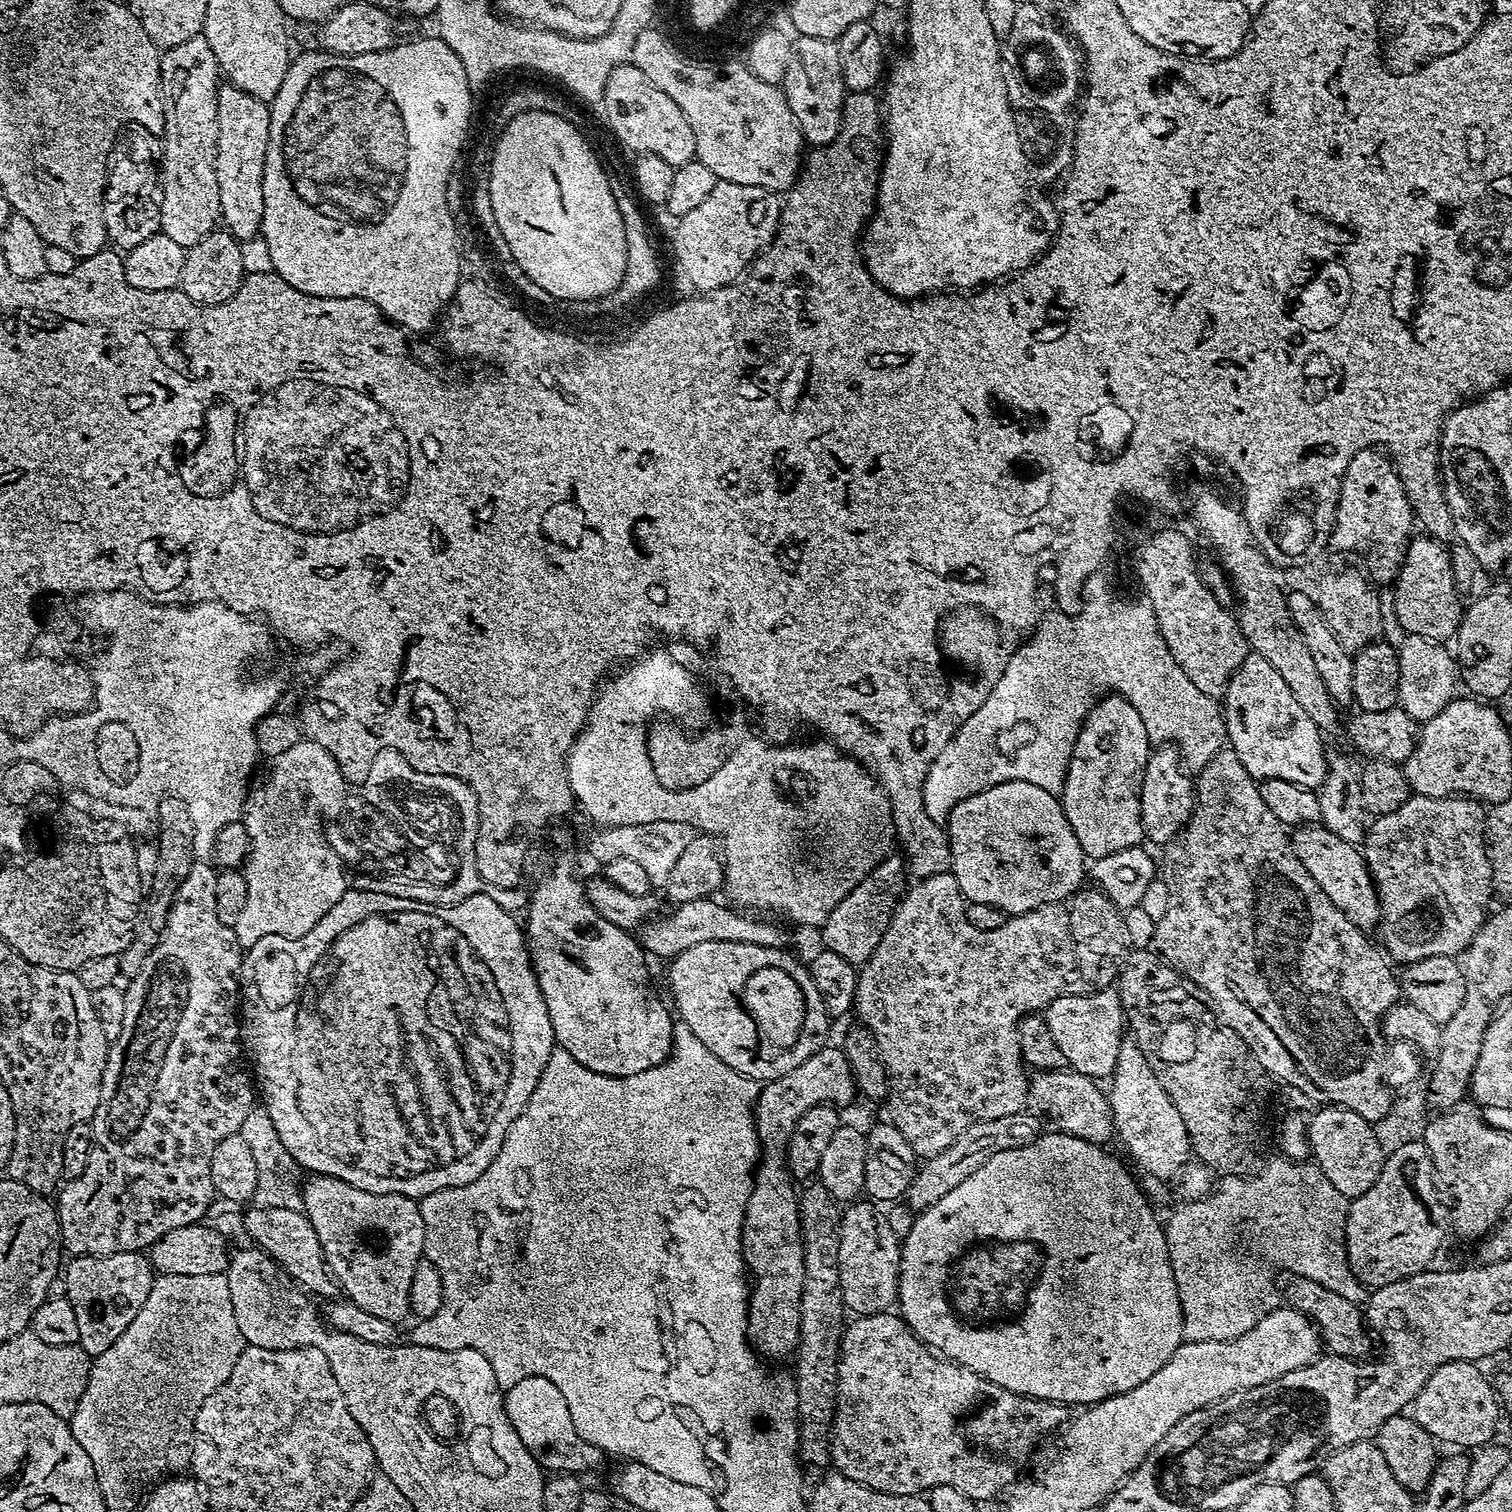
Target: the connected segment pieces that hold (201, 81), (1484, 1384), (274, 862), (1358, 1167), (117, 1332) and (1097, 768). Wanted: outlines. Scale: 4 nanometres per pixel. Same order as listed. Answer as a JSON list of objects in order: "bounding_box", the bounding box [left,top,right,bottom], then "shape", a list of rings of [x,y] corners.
[{"bounding_box":[163,34,224,250],"shape":[[[201,34],[171,49],[172,60],[184,81],[176,96],[176,165],[164,186],[163,235],[174,238],[185,250],[195,249],[211,232],[217,231],[224,211],[220,183],[220,142],[222,139],[222,71],[216,45]]]},{"bounding_box":[1414,1360,1502,1450],"shape":[[[1470,1360],[1446,1362],[1446,1366],[1438,1366],[1434,1374],[1426,1382],[1426,1386],[1417,1394],[1414,1407],[1414,1419],[1425,1428],[1441,1445],[1453,1444],[1456,1450],[1475,1450],[1497,1439],[1496,1431],[1502,1421],[1502,1405],[1493,1381],[1487,1380],[1479,1372],[1477,1365]]]},{"bounding_box":[235,824,346,950],"shape":[[[251,824],[248,832],[251,853],[246,861],[246,906],[235,926],[241,949],[247,950],[254,946],[254,942],[258,942],[258,938],[267,936],[305,936],[307,932],[314,930],[317,922],[342,898],[346,890],[346,864],[333,852],[328,852],[324,844],[320,844],[320,840],[316,840],[316,832],[312,832],[312,828],[296,832],[296,828],[264,828],[264,824]]]},{"bounding_box":[1308,1106,1385,1198],"shape":[[[1327,1106],[1310,1120],[1308,1147],[1324,1177],[1345,1198],[1362,1197],[1375,1184],[1383,1169],[1385,1157],[1376,1137],[1376,1129],[1354,1110],[1343,1106]]]},{"bounding_box":[63,1252,153,1358],"shape":[[[124,1252],[113,1258],[80,1258],[72,1262],[64,1272],[63,1295],[72,1307],[79,1351],[85,1357],[95,1358],[110,1350],[130,1322],[134,1322],[146,1298],[150,1298],[153,1283],[151,1261],[144,1252]]]},{"bounding_box":[1062,695,1149,857],"shape":[[[1107,695],[1090,709],[1077,735],[1062,789],[1064,813],[1085,857],[1135,848],[1145,839],[1140,791],[1144,789],[1144,768],[1149,755],[1142,717],[1127,696]]]}]

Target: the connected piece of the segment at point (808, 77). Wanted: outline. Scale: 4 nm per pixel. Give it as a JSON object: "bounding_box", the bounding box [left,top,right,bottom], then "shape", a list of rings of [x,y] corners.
{"bounding_box":[786,35,846,145],"shape":[[[797,35],[786,77],[786,91],[809,145],[827,144],[842,127],[846,115],[844,68],[846,64],[842,59],[842,48],[835,39]]]}

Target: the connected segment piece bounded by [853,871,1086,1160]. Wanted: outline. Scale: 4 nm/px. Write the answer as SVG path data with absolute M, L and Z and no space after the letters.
M951 871L939 872L933 876L926 876L915 881L916 885L909 887L905 891L895 914L892 915L892 920L888 924L886 934L882 934L882 942L878 942L878 946L874 950L874 954L870 954L870 958L859 965L858 975L856 978L856 992L854 994L854 1016L861 1020L863 1027L867 1031L871 1032L876 1038L876 1049L880 1052L882 1062L886 1066L888 1071L888 1098L883 1101L882 1107L884 1108L880 1112L879 1119L881 1121L890 1123L894 1126L894 1130L898 1130L898 1134L902 1134L902 1138L906 1138L906 1142L910 1142L910 1146L916 1151L917 1157L929 1160L934 1158L934 1154L942 1154L942 1150L950 1150L950 1146L954 1146L954 1142L958 1142L958 1138L962 1138L962 1134L966 1134L966 1130L970 1130L970 1126L974 1126L978 1122L986 1122L987 1120L993 1120L994 1118L1006 1118L1010 1114L1018 1114L1025 1111L1030 1104L1030 1072L1024 1069L1024 1056L1020 1053L1020 1036L1022 1040L1022 1028L1016 1023L1023 1021L1029 1014L1039 1013L1041 1010L1048 1008L1055 999L1064 995L1078 995L1083 993L1086 988L1086 977L1078 967L1078 957L1076 955L1076 949L1074 947L1074 929L1072 927L1072 918L1069 909L1065 907L1063 903L1057 902L1054 904L1044 904L1040 908L1035 908L1029 912L1023 912L1017 916L1009 915L1004 918L1001 924L996 924L993 928L979 928L976 924L971 924L970 921L964 920L964 904L966 905L966 897L964 891L960 889L960 883L958 878Z

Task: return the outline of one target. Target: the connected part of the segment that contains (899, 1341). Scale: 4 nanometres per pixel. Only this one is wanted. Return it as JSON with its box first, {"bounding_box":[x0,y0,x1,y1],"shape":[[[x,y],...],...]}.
{"bounding_box":[828,1311,1065,1502],"shape":[[[891,1311],[879,1312],[873,1316],[856,1316],[853,1321],[853,1324],[851,1321],[845,1327],[840,1338],[836,1361],[836,1406],[828,1442],[831,1467],[836,1467],[840,1471],[837,1473],[845,1480],[853,1480],[856,1484],[862,1484],[865,1488],[871,1488],[872,1491],[886,1496],[916,1498],[919,1492],[921,1495],[927,1493],[929,1488],[946,1486],[966,1494],[966,1498],[970,1498],[973,1502],[992,1500],[999,1492],[1006,1491],[1019,1478],[1020,1471],[1027,1466],[1028,1459],[1031,1458],[1032,1451],[1036,1448],[1036,1443],[1043,1436],[1050,1435],[1056,1427],[1059,1429],[1065,1423],[1065,1405],[1055,1404],[1049,1400],[1035,1400],[1029,1396],[1019,1396],[974,1374],[969,1368],[963,1368],[960,1364],[954,1364],[951,1360],[941,1358],[908,1329],[908,1324],[904,1319]]]}

